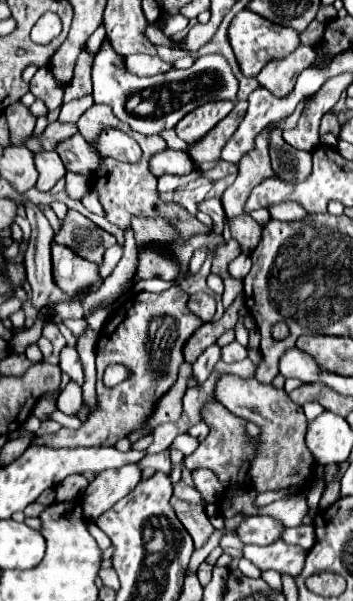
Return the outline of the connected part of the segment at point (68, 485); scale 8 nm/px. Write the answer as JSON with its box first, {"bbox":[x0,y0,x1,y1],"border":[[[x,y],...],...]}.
{"bbox":[56,474,88,500],"border":[[[82,474],[76,476],[68,476],[58,488],[56,488],[56,500],[74,500],[76,496],[80,496],[80,492],[84,492],[88,486],[88,480]]]}

